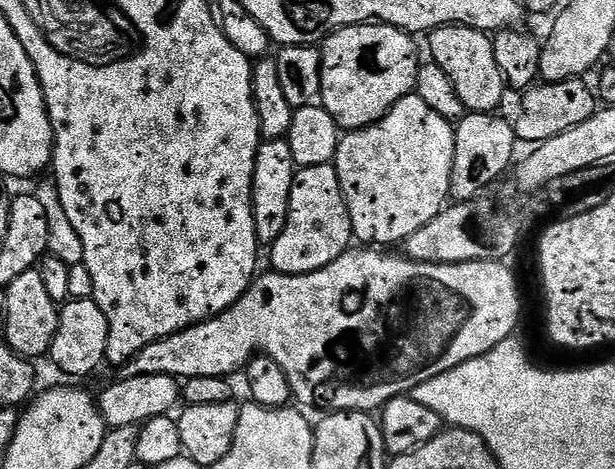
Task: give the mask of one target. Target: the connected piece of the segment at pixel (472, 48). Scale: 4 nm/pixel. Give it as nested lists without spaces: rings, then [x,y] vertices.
[[[440,27],[427,36],[428,47],[432,50],[431,62],[438,64],[446,77],[454,81],[462,105],[472,113],[492,113],[504,99],[506,84],[494,61],[494,45],[485,32],[475,31],[469,27]]]

